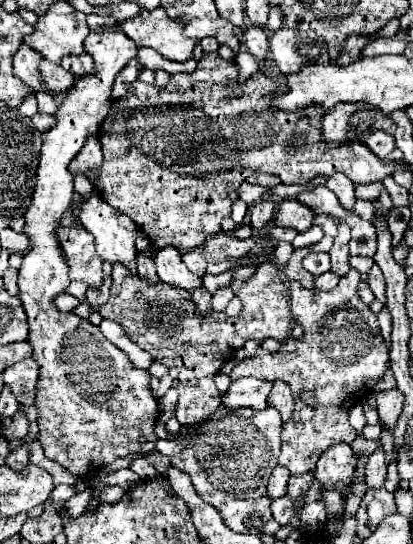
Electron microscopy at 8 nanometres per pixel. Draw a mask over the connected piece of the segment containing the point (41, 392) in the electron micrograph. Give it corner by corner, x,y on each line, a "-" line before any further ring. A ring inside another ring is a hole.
104,28
104,32
90,32
84,40
86,54
94,60
94,74
76,80
72,90
58,106
56,124
42,134
44,144
40,152
40,166
36,174
36,190
32,206
24,214
32,246
22,260
18,286
20,300
28,314
30,338
34,348
32,358
40,366
40,380
36,386
34,406
38,408
38,440
48,460
58,462
70,474
92,478
98,468
114,462
116,458
140,452
142,444
156,442
154,426
158,420
158,400
150,390
150,374
130,366
122,350
110,344
98,326
72,314
60,312
54,306
54,296
64,292
70,284
66,260
56,240
56,228
70,206
74,194
74,180
68,172
70,160
82,150
86,138
96,130
86,130
82,118
88,116
88,98
112,98
112,84
116,74
130,62
138,50
120,30
-
90,372
108,372
108,378
74,378

